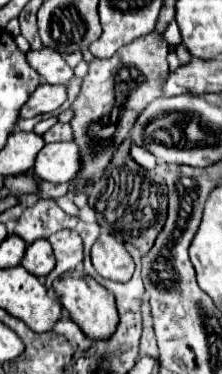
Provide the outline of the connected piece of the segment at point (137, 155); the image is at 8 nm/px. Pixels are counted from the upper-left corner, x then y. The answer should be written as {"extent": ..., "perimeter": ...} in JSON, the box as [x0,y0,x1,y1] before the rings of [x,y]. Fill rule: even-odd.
{"extent":[130,146,156,172],"perimeter":[[[132,146],[130,148],[130,156],[132,156],[132,160],[136,164],[140,164],[142,168],[146,168],[148,172],[154,170],[154,166],[156,166],[156,158],[146,148],[142,148],[142,146]]]}

